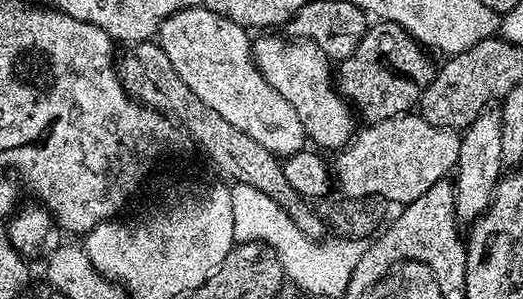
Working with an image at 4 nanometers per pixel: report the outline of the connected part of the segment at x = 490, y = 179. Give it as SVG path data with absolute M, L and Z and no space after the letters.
M489 108L478 116L460 134L458 160L454 171L456 187L456 216L461 223L472 224L488 211L492 194L499 184L502 171L505 169L502 160L502 116L499 109Z

